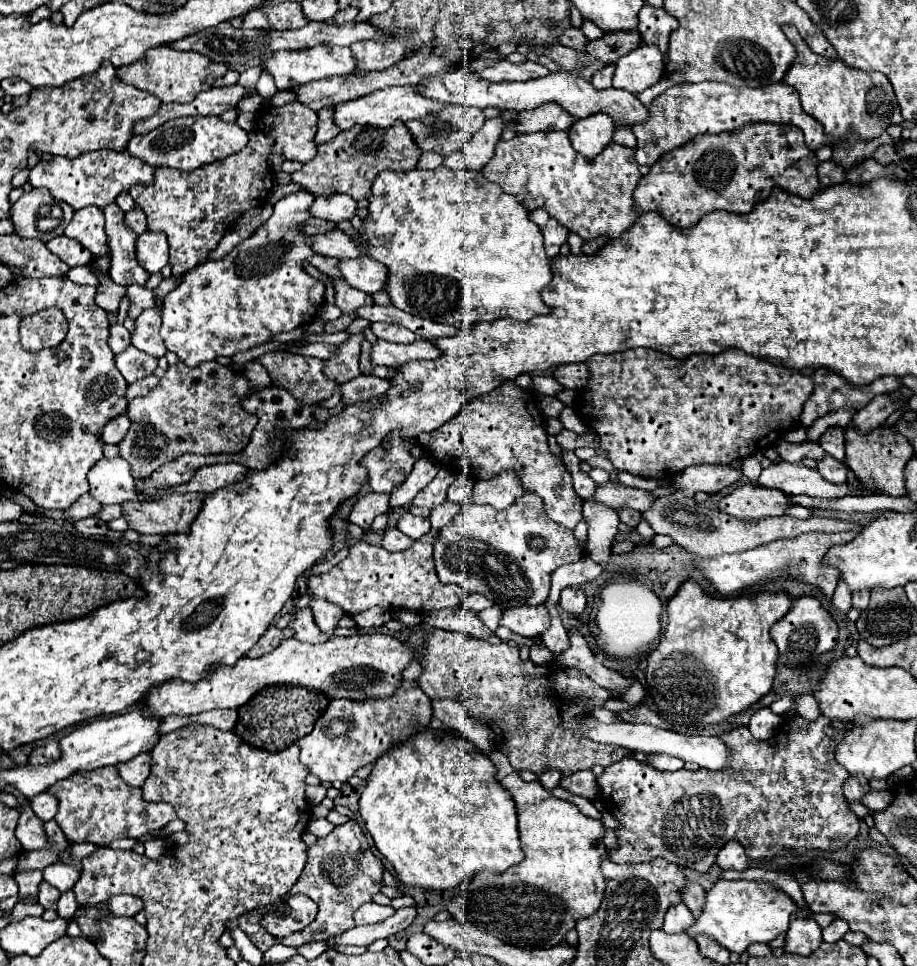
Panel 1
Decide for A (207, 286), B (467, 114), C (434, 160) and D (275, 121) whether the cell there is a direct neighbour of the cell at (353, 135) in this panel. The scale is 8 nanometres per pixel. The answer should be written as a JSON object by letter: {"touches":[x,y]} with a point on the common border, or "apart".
{"A":{"touches":[309,191]},"B":{"touches":[413,138]},"C":{"touches":[417,161]},"D":{"touches":[314,157]}}

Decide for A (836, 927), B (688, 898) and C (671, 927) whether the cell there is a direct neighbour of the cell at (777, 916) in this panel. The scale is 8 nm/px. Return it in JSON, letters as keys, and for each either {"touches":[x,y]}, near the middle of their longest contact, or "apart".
{"A":"apart","B":{"touches":[702,906]},"C":{"touches":[690,925]}}

